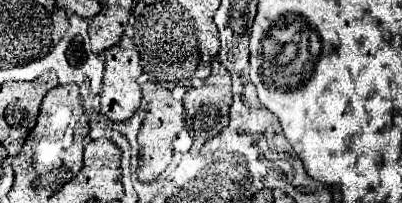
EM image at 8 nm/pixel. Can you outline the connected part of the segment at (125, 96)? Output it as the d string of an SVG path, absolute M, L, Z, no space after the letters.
M106 80L102 86L102 98L100 98L100 112L106 114L106 118L114 122L128 120L138 108L140 108L140 86L132 82L118 80Z

